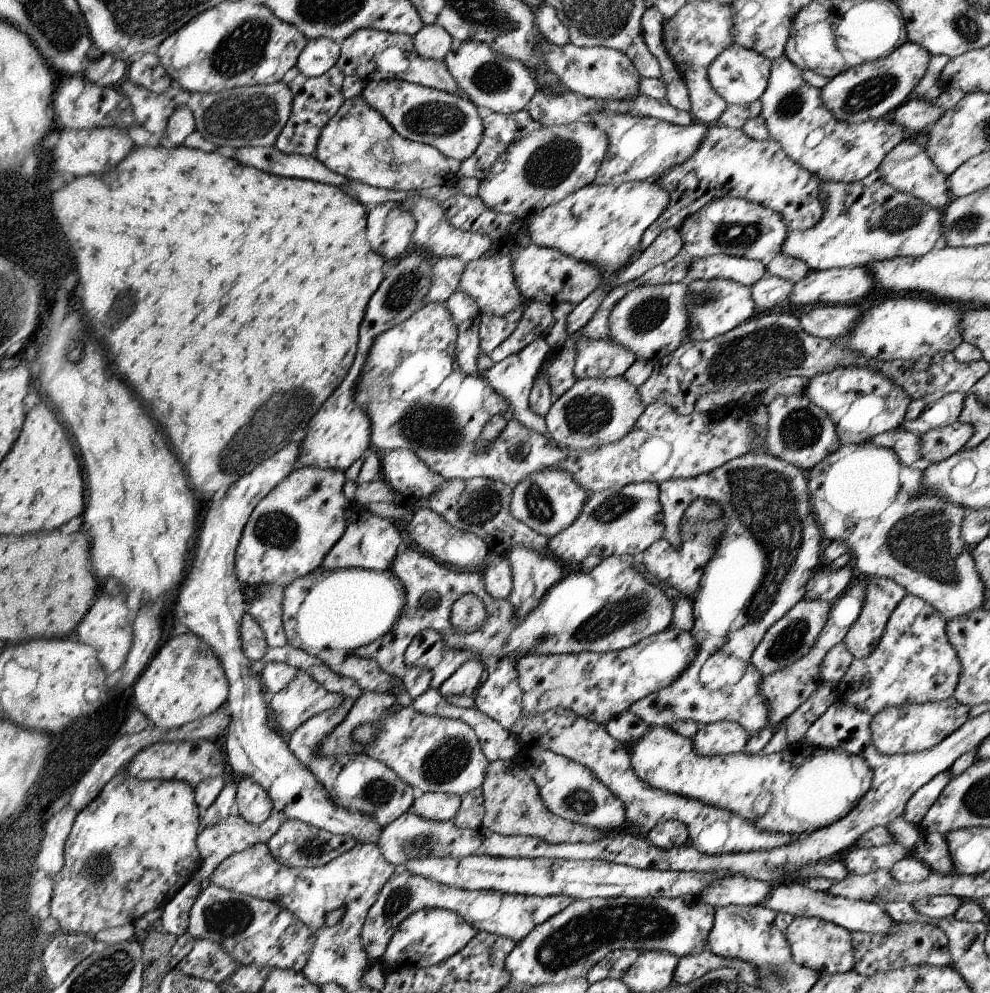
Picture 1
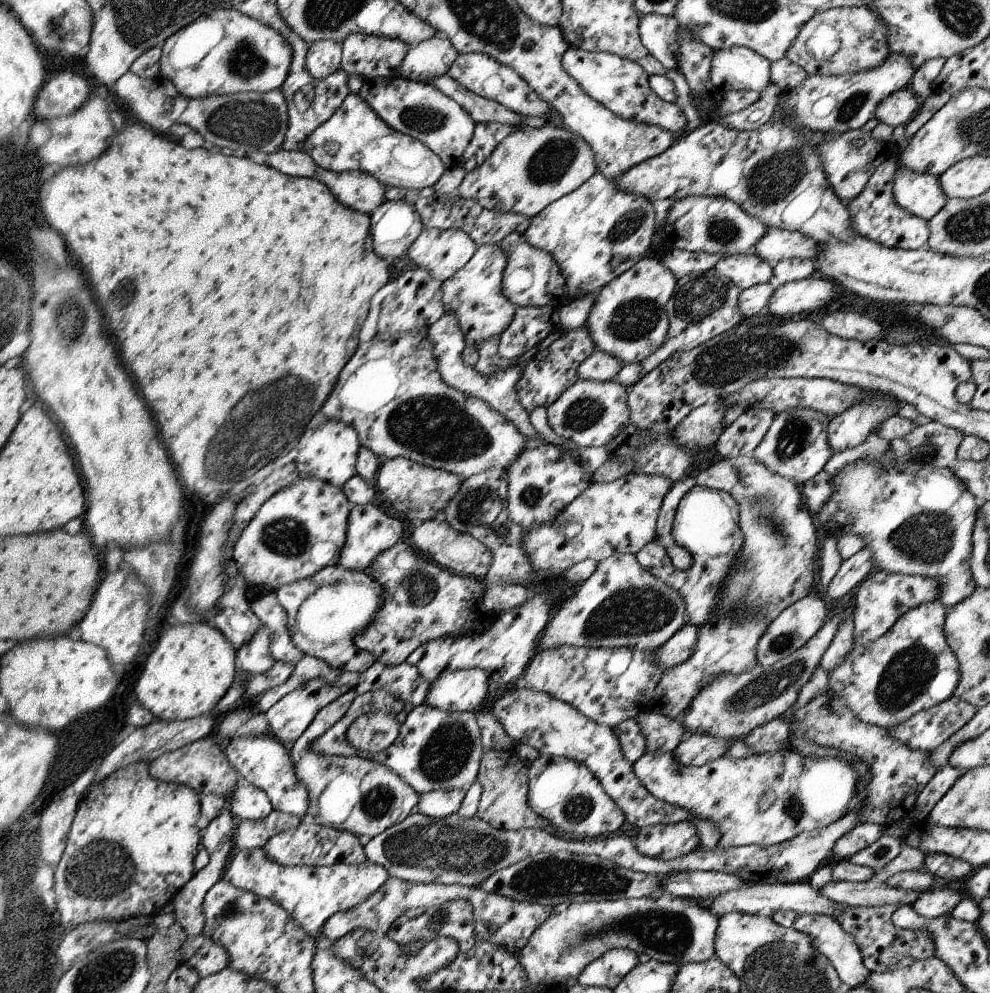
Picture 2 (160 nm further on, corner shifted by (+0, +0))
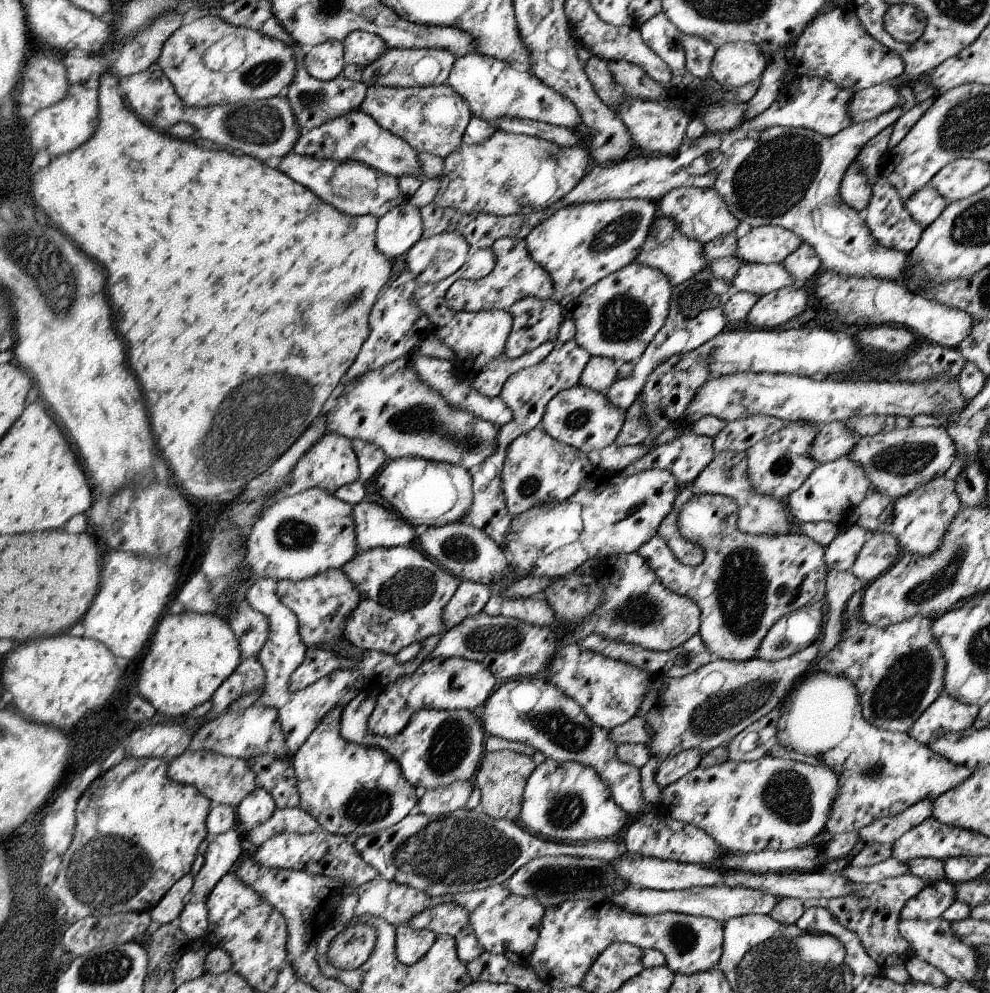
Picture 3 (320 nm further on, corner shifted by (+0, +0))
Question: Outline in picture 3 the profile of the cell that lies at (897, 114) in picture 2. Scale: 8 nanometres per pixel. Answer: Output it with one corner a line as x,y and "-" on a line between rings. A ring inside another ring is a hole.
874,85
860,89
851,96
847,106
852,123
859,123
879,117
902,104
896,87

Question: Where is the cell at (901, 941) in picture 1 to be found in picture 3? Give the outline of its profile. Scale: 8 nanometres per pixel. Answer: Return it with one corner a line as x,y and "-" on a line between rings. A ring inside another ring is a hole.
900,875
891,879
884,879
878,883
852,883
854,890
847,895
825,899
808,899
803,905
808,907
826,907
848,930
858,935
859,941
866,952
884,970
890,966
898,966
914,956
912,947
900,934
898,923
900,911
907,900
915,897
926,885
928,880
923,880
916,875

